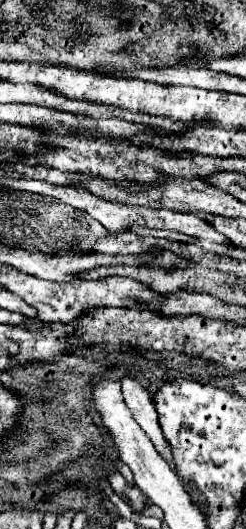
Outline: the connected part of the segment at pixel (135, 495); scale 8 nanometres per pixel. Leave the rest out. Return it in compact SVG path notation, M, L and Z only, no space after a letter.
M127 487L125 495L131 499L131 507L133 511L141 511L145 507L145 495L137 489L137 487Z

